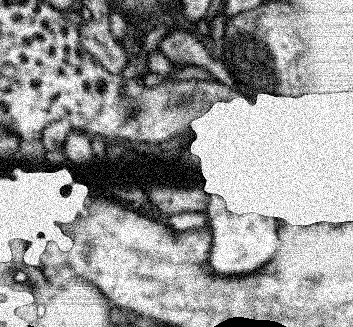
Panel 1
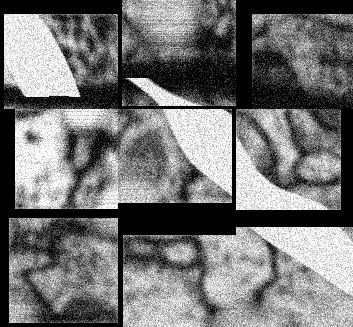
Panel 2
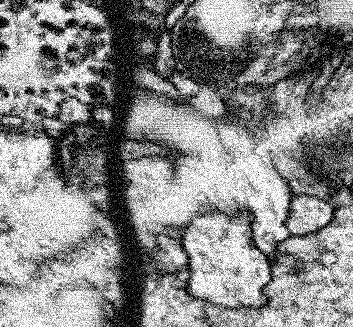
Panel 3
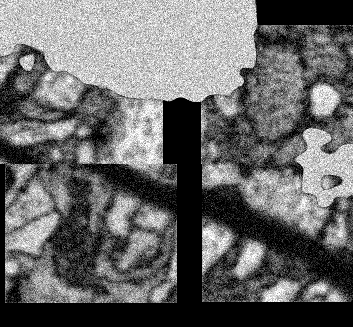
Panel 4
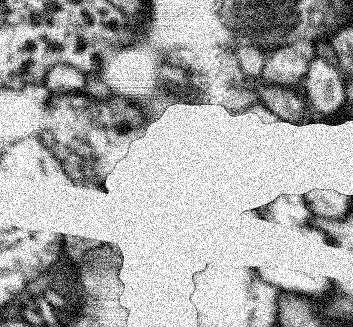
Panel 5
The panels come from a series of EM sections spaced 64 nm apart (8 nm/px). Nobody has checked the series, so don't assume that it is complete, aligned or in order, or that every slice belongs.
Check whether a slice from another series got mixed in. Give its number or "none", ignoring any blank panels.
4

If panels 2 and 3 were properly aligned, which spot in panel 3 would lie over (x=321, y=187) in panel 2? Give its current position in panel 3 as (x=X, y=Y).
(x=304, y=238)

